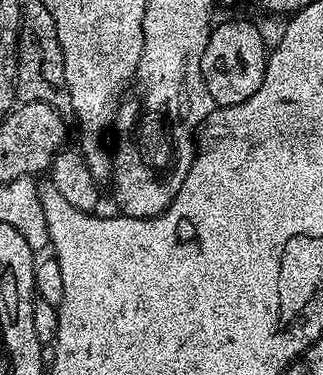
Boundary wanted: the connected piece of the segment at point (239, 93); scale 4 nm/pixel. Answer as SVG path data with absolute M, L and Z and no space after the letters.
M228 21L225 25L218 25L209 32L206 51L200 57L202 79L217 106L236 106L250 99L250 95L259 93L265 78L269 50L264 49L263 35L248 21Z

